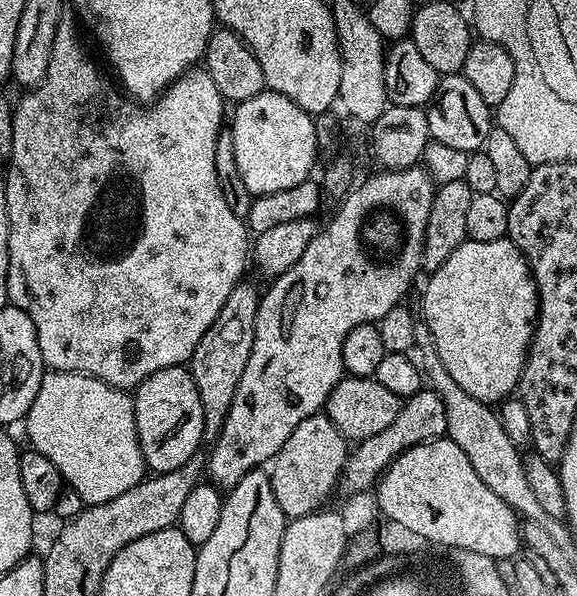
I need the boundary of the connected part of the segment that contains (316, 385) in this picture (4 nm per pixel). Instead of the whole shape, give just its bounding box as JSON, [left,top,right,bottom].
[206,166,437,490]

